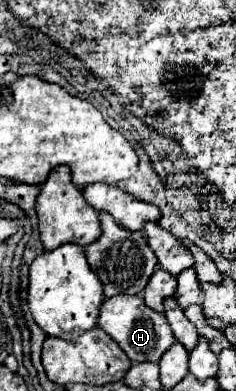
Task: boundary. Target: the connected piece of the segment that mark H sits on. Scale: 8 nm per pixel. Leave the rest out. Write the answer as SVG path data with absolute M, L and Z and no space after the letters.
M118 295L118 297L106 299L104 307L100 307L98 327L104 329L120 345L120 349L130 357L132 363L158 361L166 353L166 349L176 341L168 327L166 317L158 311L148 309L140 295L132 295L132 297Z

